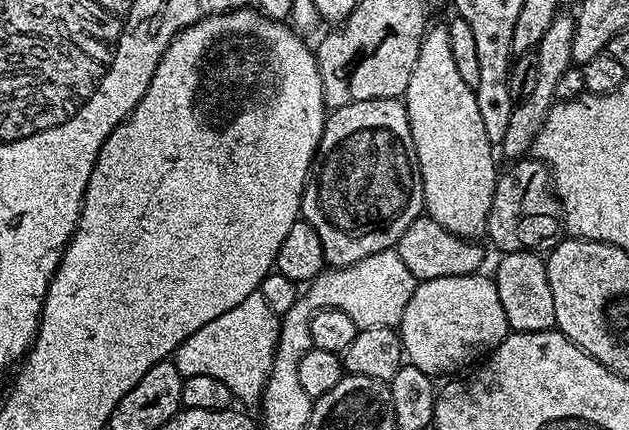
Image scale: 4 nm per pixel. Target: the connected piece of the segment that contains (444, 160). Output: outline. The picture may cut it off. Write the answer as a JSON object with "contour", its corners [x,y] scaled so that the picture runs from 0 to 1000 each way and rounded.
{"contour":[[[682,60],[671,95],[671,114],[665,114],[665,142],[658,151],[658,170],[652,170],[652,198],[641,216],[639,237],[649,253],[652,309],[668,386],[674,433],[674,491],[685,509],[696,514],[703,533],[715,533],[715,542],[731,547],[736,556],[755,558],[763,551],[757,547],[768,549],[776,526],[779,477],[785,467],[792,414],[790,363],[785,358],[785,335],[779,319],[773,319],[773,298],[766,293],[766,263],[760,253],[755,209],[741,198],[741,188],[734,188],[734,177],[722,151],[711,60]]]}

